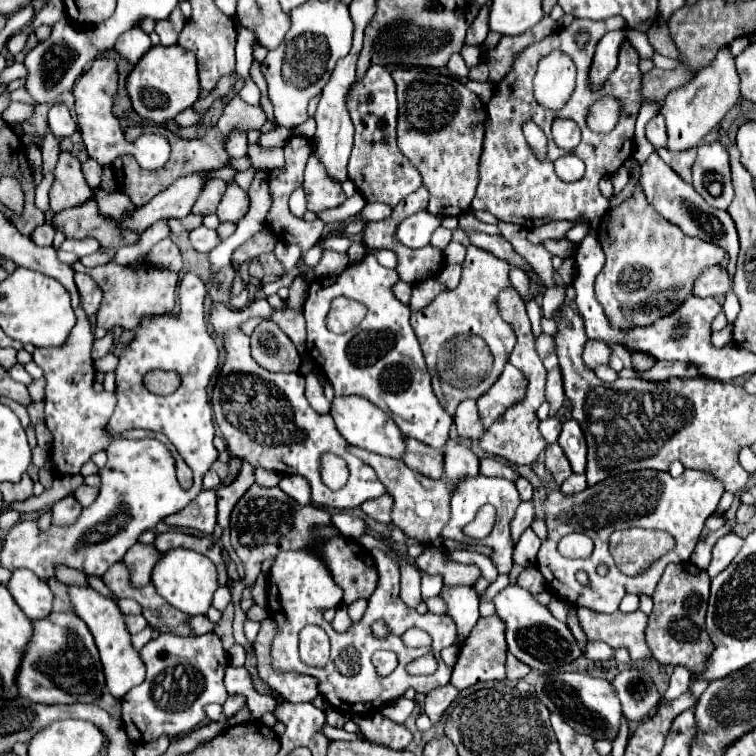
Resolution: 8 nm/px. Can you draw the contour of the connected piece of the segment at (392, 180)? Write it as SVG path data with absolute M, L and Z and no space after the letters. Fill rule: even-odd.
M370 66L364 80L350 90L348 112L354 124L354 148L348 160L348 178L366 202L384 202L398 206L408 194L422 186L418 170L404 158L396 146L396 84L384 66Z

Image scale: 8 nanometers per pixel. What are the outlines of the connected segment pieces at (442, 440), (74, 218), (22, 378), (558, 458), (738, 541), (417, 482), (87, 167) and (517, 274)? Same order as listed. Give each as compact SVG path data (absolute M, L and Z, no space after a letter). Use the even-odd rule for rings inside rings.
M372 254L364 256L362 262L350 264L342 274L334 276L330 284L322 284L322 288L320 280L314 280L304 302L304 318L308 330L306 346L312 360L322 368L334 386L336 396L364 396L380 410L384 410L398 424L404 436L416 438L422 444L440 450L448 440L452 416L444 412L432 392L420 344L408 322L410 308L396 300L392 294L392 286L396 282L396 270L380 266ZM336 296L358 300L368 308L368 314L358 324L358 328L346 334L334 334L326 326L330 304Z
M88 200L76 208L62 210L60 214L54 214L52 226L56 230L62 230L64 236L72 240L96 238L102 248L122 248L138 240L138 234L134 232L120 232L116 220L100 216L94 200Z
M16 364L14 368L10 368L10 370L8 370L8 374L10 374L16 382L22 382L24 386L32 384L32 376L24 370L24 366L22 366L22 364Z
M554 442L546 446L546 470L550 472L550 476L556 482L564 482L568 476L572 476L572 468L570 462L566 460L562 448Z
M736 534L722 536L722 538L714 544L714 548L712 548L712 562L710 562L708 570L706 570L708 576L714 578L716 574L720 574L720 572L734 560L734 556L740 552L742 544L744 544L744 540L742 540L740 536L736 536Z
M356 446L350 448L354 456L358 456L362 462L370 464L380 482L386 486L386 492L392 496L392 522L408 536L418 542L432 542L438 538L440 530L448 522L448 504L450 504L450 488L444 480L432 480L416 470L410 470L402 460L396 458L384 458L380 454L372 454L368 450L360 450Z
M86 160L82 164L82 174L88 182L90 188L96 188L100 184L100 178L102 178L102 166L98 162L92 162L92 160Z
M510 268L510 284L516 286L516 290L520 290L520 296L522 296L524 300L530 298L530 294L532 294L532 290L530 290L530 280L528 280L528 276L526 276L520 268Z

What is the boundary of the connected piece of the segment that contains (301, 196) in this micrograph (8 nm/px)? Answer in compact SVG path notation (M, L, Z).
M298 188L298 190L290 196L290 212L292 212L294 216L304 216L306 210L308 210L308 208L306 208L306 194L304 194L302 188Z

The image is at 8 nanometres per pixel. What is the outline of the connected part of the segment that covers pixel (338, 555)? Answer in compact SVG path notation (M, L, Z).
M336 536L322 546L322 556L336 580L344 590L344 604L356 598L370 598L378 586L378 570L372 554L356 544L352 538Z

